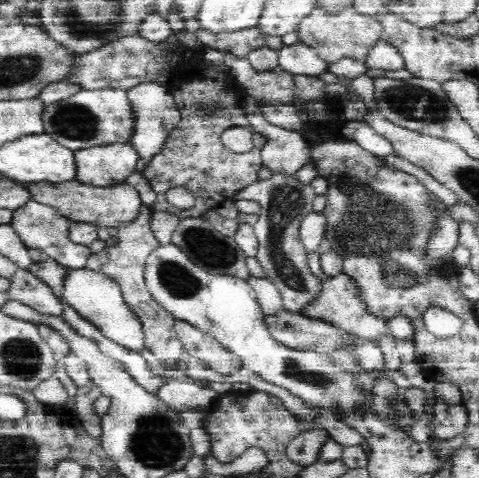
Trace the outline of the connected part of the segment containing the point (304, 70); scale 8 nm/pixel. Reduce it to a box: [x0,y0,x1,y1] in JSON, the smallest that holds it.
[278,42,329,76]

